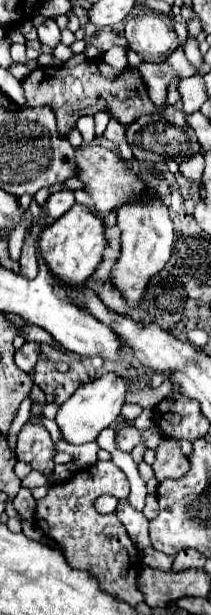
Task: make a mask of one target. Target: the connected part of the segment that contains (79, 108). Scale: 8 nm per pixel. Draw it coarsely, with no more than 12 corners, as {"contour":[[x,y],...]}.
{"contour":[[97,59],[37,67],[29,107],[49,105],[59,135],[79,115],[113,113],[125,127],[155,115],[141,75]]}

